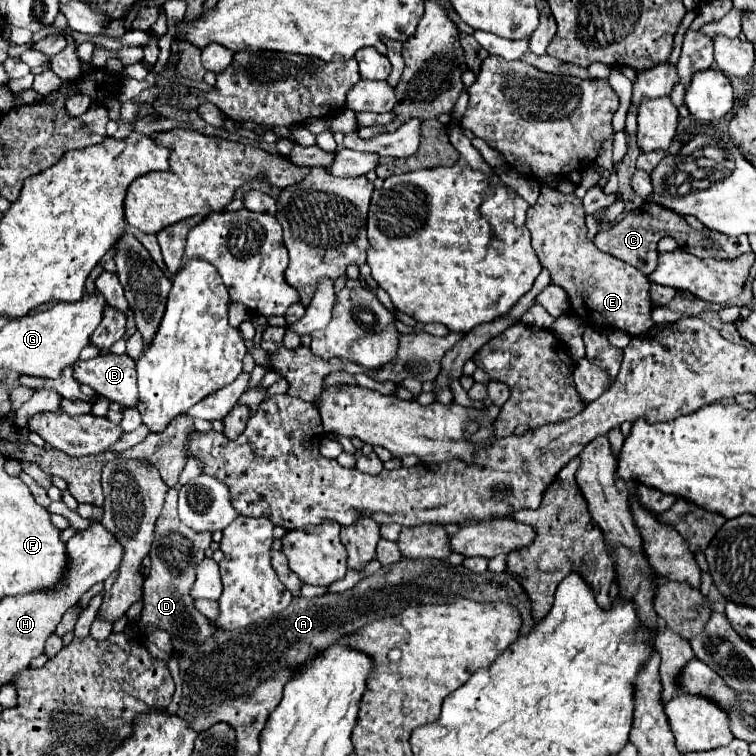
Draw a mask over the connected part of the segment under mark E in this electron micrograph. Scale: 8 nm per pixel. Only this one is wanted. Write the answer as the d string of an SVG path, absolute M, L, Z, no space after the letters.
M543 187L537 203L527 211L527 229L531 231L531 245L541 261L541 265L551 273L551 283L565 289L569 297L569 307L585 325L593 329L621 329L629 335L641 335L653 327L651 319L651 297L647 277L633 265L619 261L607 253L601 253L587 237L585 227L585 209L581 199L573 193L563 195L553 187Z

